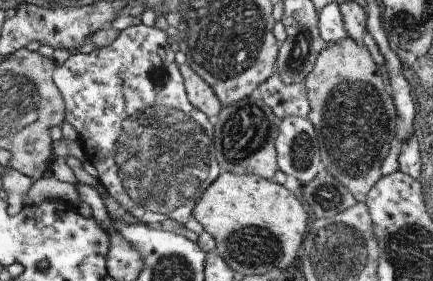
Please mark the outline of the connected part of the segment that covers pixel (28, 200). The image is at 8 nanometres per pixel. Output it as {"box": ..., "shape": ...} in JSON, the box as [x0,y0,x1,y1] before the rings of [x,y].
{"box":[22,173,79,208],"shape":[[[47,173],[30,185],[22,204],[39,204],[48,200],[62,201],[75,208],[79,202],[75,184],[61,183]]]}

